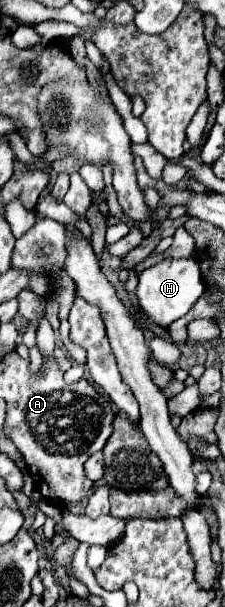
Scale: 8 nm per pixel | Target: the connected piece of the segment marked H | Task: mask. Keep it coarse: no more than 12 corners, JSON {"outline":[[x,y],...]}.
{"outline":[[194,258],[138,274],[136,302],[158,326],[206,292]]}

